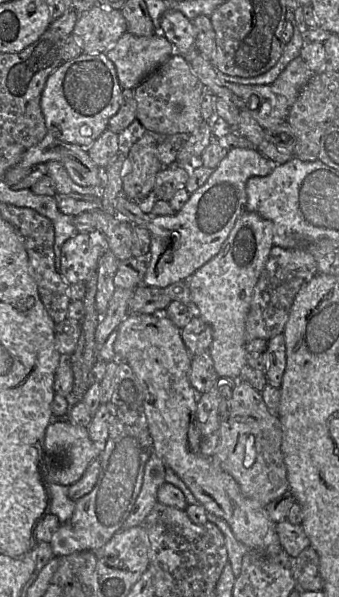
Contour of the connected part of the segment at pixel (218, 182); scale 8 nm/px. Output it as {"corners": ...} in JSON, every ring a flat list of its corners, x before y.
{"corners":[[232,147,226,157,213,169,207,182,190,195,188,201,175,214,152,216,144,214,138,204,127,199,124,193,115,199,115,210,124,216,133,226,147,229,151,236,150,251,147,258,147,270,143,284,150,287,164,288,175,282,190,278,199,268,210,261,220,251,229,236,238,217,245,211,247,194,246,182,250,177,268,175,273,163,256,149]]}

